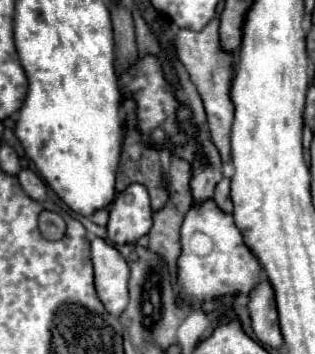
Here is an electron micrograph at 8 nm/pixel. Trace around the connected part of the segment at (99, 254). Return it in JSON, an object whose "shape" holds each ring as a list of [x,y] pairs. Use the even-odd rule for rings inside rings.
{"shape":[[[104,239],[92,241],[94,285],[110,315],[120,315],[128,305],[128,265],[114,245]]]}

